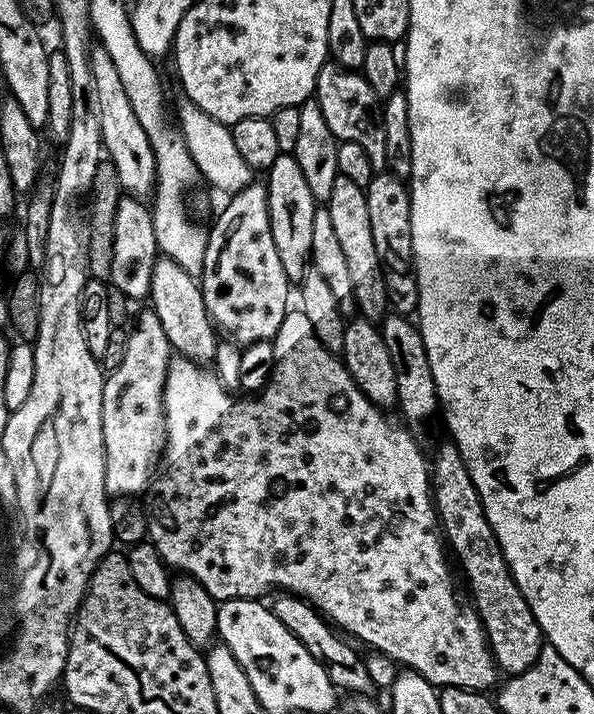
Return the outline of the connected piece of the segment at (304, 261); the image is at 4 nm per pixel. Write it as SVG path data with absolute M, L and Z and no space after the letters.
M281 154L274 158L274 166L270 166L266 173L266 187L270 210L270 234L274 234L274 246L278 249L282 270L286 270L289 282L298 282L308 273L312 263L311 242L318 201L314 194L310 194L310 186L306 186L306 178L302 175L302 166L298 166L295 155L292 154Z

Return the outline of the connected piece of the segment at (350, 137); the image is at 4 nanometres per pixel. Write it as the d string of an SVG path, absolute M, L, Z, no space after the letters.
M326 62L318 70L318 82L314 99L326 118L326 126L335 134L337 141L358 142L370 158L370 166L380 170L386 164L386 130L381 101L366 78L356 70L343 68L335 62Z

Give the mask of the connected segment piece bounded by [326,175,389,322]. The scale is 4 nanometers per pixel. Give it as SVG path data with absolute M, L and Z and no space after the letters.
M339 175L334 182L334 187L330 190L330 198L326 201L326 207L339 245L342 246L343 257L346 258L356 299L356 312L363 319L380 322L389 311L388 295L382 262L378 258L378 249L374 246L374 233L370 230L370 210L366 207L364 190L362 186L350 182L350 178Z

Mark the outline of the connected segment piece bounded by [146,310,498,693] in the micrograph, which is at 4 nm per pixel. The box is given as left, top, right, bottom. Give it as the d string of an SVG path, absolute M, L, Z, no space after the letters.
M289 310L282 318L282 326L278 326L278 334L274 341L274 358L276 361L274 362L271 381L262 391L260 391L260 393L249 395L247 398L240 394L233 394L231 391L225 389L211 367L197 364L196 361L188 360L179 354L173 355L172 359L168 361L166 382L164 383L164 406L162 409L162 415L164 417L162 468L164 464L164 473L162 473L161 476L160 473L153 475L150 481L150 487L146 492L146 497L148 496L148 504L146 503L146 515L148 518L147 539L158 550L158 554L162 557L164 563L168 565L169 569L175 570L180 574L193 576L218 602L264 598L264 595L266 595L271 588L280 588L276 590L279 590L284 594L291 594L307 600L321 616L327 618L333 625L339 626L349 637L357 636L362 643L369 644L369 649L380 652L382 655L389 656L397 665L403 666L405 669L416 671L422 678L428 679L431 684L437 685L441 689L446 687L460 687L481 693L488 690L488 687L490 687L492 683L494 683L493 685L497 683L496 676L498 677L498 669L495 660L492 659L492 651L488 649L488 639L484 633L482 622L480 621L479 616L476 615L476 609L469 606L467 603L464 603L465 605L460 604L459 598L456 597L456 584L452 581L451 570L448 569L448 560L450 564L450 556L446 551L446 544L442 539L440 526L436 519L436 506L432 503L432 492L430 491L430 464L427 459L424 461L424 456L420 453L419 446L416 445L419 444L417 437L413 436L403 423L397 422L397 424L395 424L394 421L387 420L387 418L384 417L387 415L385 415L381 409L377 408L374 402L370 402L370 398L366 398L366 394L362 394L362 390L358 390L354 378L350 378L350 374L344 368L343 359L341 359L337 353L326 350L326 346L322 346L322 342L318 342L318 334L314 334L314 329L310 327L310 322L306 319L306 314L304 312Z

